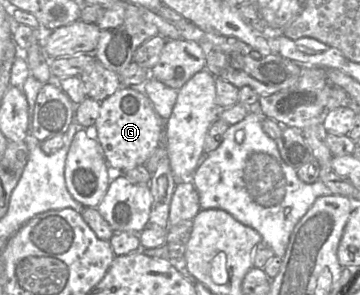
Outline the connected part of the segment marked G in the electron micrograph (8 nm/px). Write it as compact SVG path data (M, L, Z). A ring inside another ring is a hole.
M122 86L100 102L100 113L92 133L113 173L123 173L144 165L155 149L163 144L164 122L141 87Z

